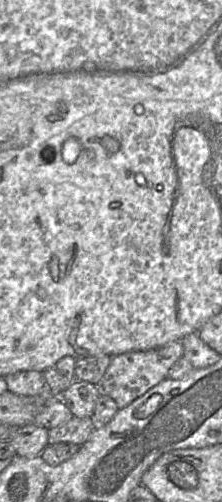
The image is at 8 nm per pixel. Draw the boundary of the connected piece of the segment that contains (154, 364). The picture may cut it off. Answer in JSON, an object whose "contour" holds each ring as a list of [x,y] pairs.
{"contour":[[[172,341],[164,346],[148,351],[131,351],[111,358],[110,364],[98,384],[101,392],[111,397],[118,409],[130,405],[149,389],[167,378],[169,369],[183,357],[183,345],[180,341]]]}

